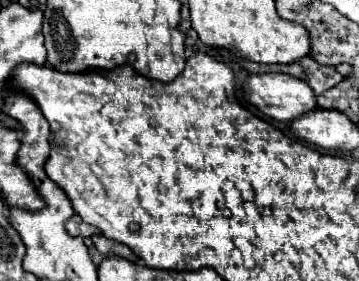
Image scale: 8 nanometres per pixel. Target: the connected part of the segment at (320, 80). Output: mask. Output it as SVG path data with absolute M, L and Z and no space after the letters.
M307 56L305 60L297 60L293 64L287 64L287 66L283 66L283 70L285 70L285 74L307 82L317 96L339 82L339 74L335 68L321 66L311 56Z

